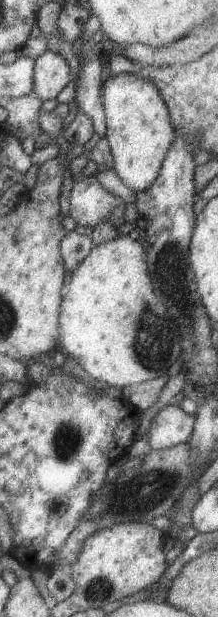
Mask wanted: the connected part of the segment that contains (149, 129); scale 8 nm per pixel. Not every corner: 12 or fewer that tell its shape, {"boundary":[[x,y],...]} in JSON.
{"boundary":[[103,81],[113,170],[132,191],[157,177],[175,137],[153,82]]}

